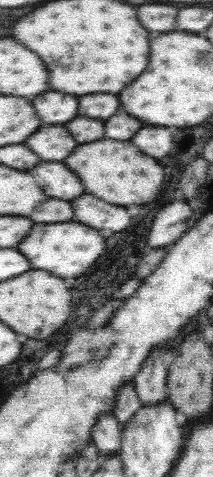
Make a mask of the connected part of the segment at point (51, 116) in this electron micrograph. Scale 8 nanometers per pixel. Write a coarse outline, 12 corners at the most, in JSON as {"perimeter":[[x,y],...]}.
{"perimeter":[[45,92],[31,104],[43,124],[65,124],[77,98]]}

